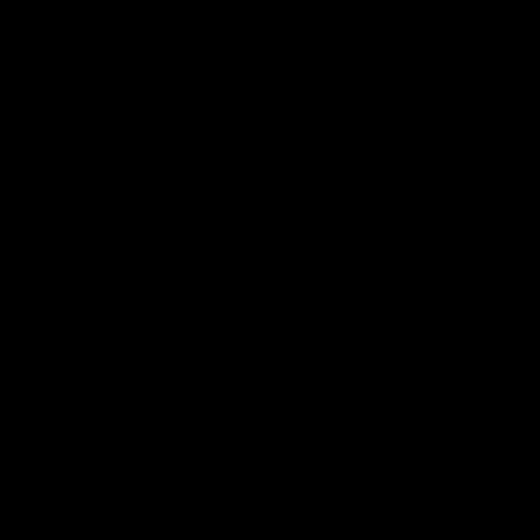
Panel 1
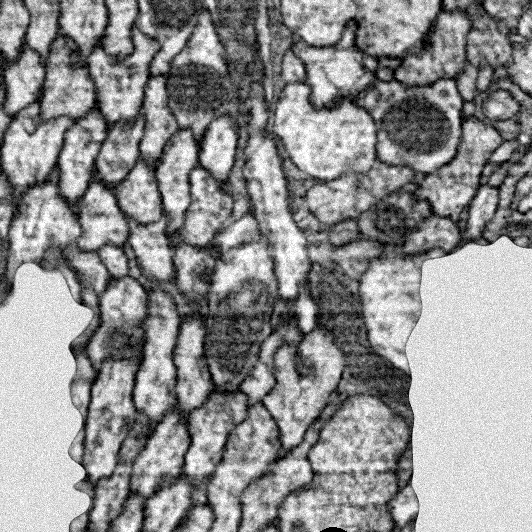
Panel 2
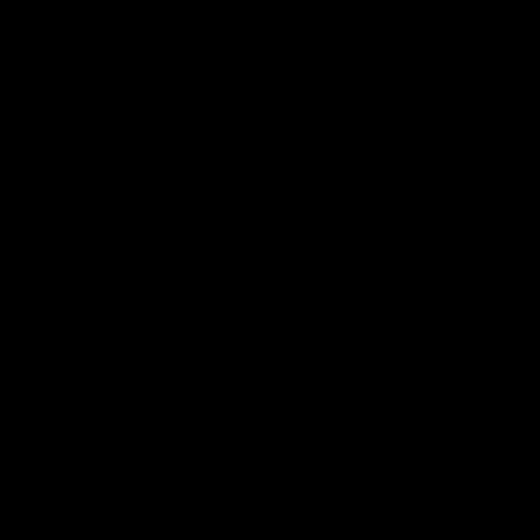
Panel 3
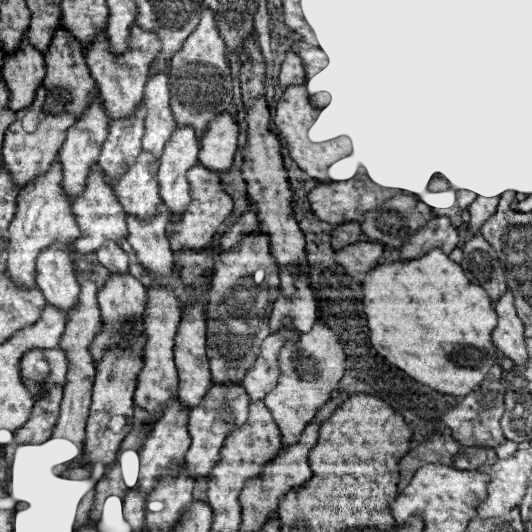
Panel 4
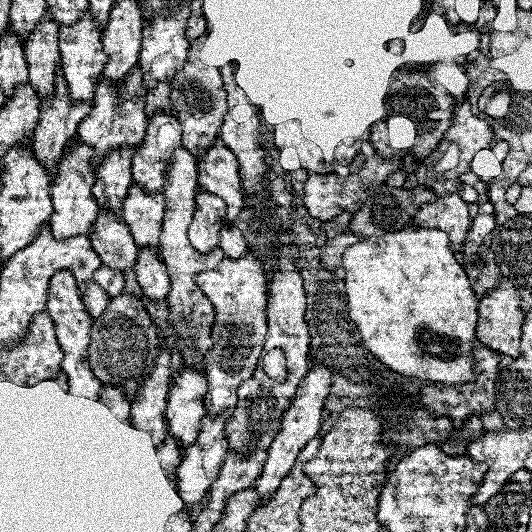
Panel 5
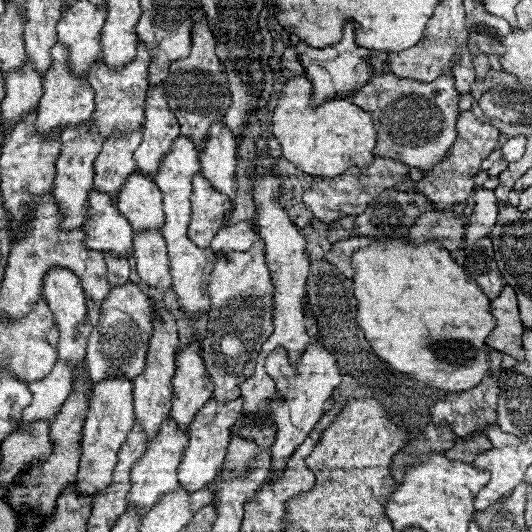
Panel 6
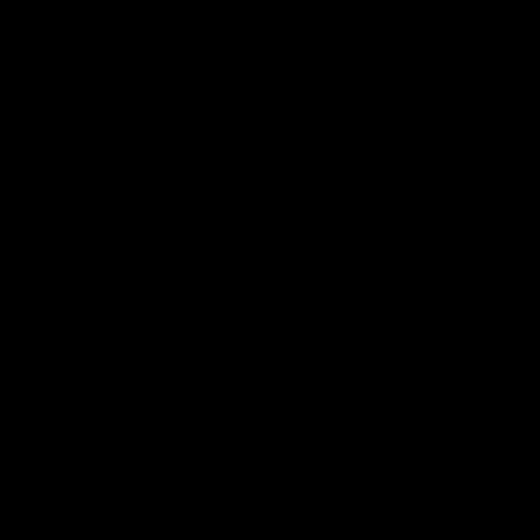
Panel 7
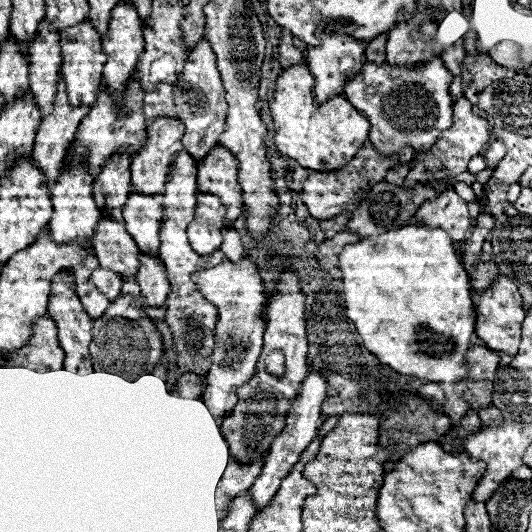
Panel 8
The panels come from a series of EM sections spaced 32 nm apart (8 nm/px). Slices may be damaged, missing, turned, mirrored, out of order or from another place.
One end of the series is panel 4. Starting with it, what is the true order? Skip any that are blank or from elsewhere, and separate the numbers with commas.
4, 2, 6, 5, 8

